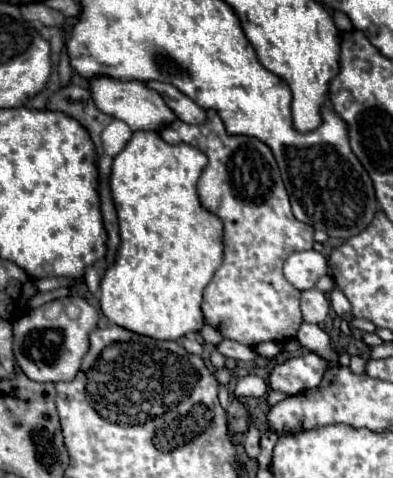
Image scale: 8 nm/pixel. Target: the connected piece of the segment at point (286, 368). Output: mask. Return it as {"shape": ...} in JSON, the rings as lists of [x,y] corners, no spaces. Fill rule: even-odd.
{"shape":[[[307,352],[307,356],[295,356],[277,364],[269,374],[269,386],[275,392],[299,394],[317,388],[325,370],[327,362],[313,352]]]}

